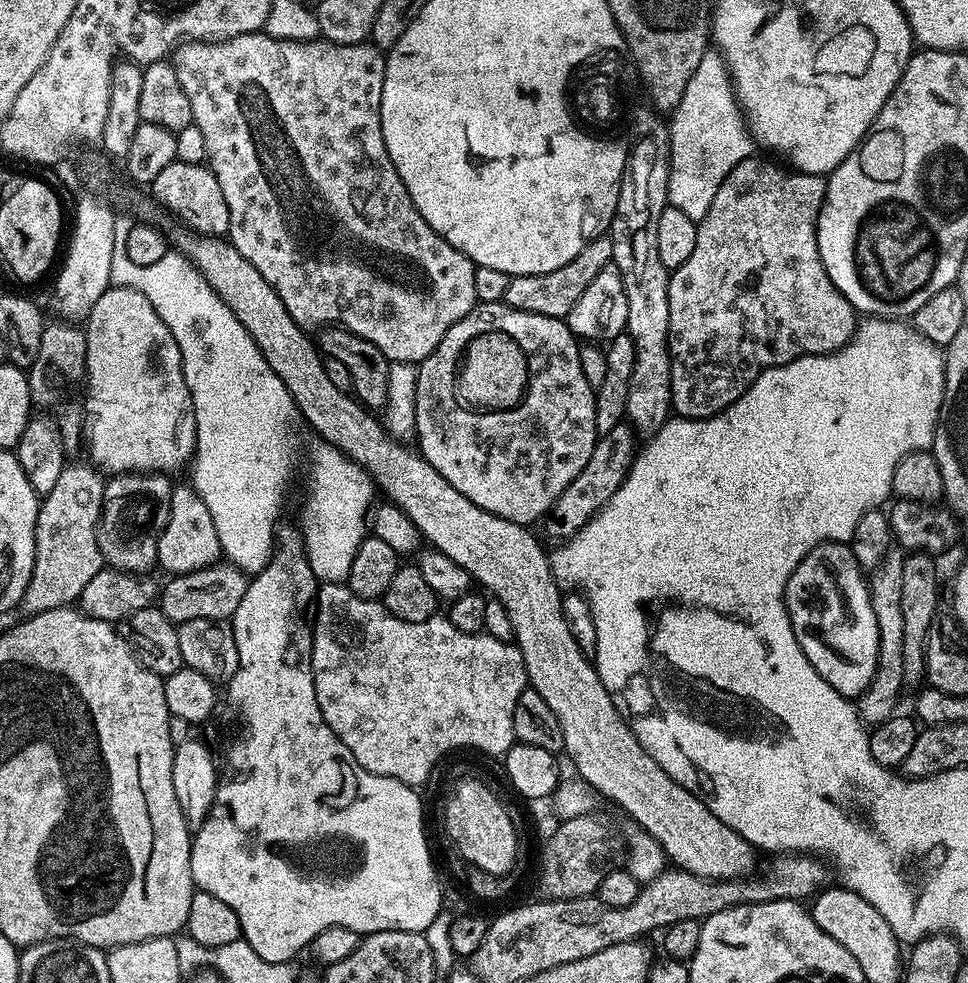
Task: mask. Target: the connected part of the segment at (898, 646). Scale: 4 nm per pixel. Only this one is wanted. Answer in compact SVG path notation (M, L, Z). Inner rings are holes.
M899 546L889 548L884 561L870 572L868 580L870 606L878 622L878 658L874 678L858 700L858 711L868 726L881 724L891 718L897 711L896 699L900 696L900 688L905 685L902 666L902 566L905 555L905 549Z

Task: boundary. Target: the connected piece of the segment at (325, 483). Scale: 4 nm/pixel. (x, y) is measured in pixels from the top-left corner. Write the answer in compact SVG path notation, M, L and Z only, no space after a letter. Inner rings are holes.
M320 442L317 445L312 452L312 465L308 468L308 493L305 494L304 505L300 508L298 529L303 537L304 550L308 554L308 561L317 581L338 584L347 581L350 562L354 562L358 546L362 546L365 536L369 535L374 481L363 465L357 464L347 453L340 452L333 444Z

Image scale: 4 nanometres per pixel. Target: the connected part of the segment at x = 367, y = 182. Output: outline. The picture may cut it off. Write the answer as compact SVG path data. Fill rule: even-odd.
M263 30L242 34L241 36L216 38L211 42L188 42L179 49L179 52L180 56L173 55L171 62L176 68L178 82L182 82L182 90L186 90L186 98L190 98L192 122L198 126L198 130L202 130L202 135L206 137L206 154L208 155L206 164L207 167L212 169L214 178L218 178L218 186L222 186L222 198L226 198L226 210L230 210L230 226L228 227L227 239L236 247L238 254L242 254L242 258L246 258L246 262L250 262L250 266L254 266L254 270L258 270L258 274L262 274L262 278L266 278L266 282L270 282L270 286L274 286L278 298L282 298L286 310L290 310L290 318L294 318L294 322L298 322L300 328L312 330L312 327L315 329L317 326L340 325L350 329L354 334L366 338L366 342L374 342L374 346L378 346L378 350L382 350L382 354L389 362L419 365L420 361L426 359L436 349L438 342L442 342L446 330L450 330L450 326L454 326L454 322L466 318L468 311L476 307L478 301L474 292L474 274L477 265L473 264L472 259L466 254L462 254L454 246L450 246L450 242L446 242L446 238L438 235L426 222L426 218L422 218L422 214L418 214L418 210L414 206L402 178L398 178L398 170L394 170L394 162L390 162L390 154L386 150L386 142L382 138L382 122L380 121L385 53L371 42L336 44L333 40L323 38L314 40L275 40L273 36L269 36Z

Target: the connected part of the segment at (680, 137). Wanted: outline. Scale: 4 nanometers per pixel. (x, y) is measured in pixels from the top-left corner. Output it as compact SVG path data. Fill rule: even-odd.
M712 50L705 52L670 120L668 203L682 210L686 218L699 222L706 218L706 210L710 210L710 202L714 202L714 194L718 194L718 186L722 186L730 170L749 159L754 149L722 56Z

